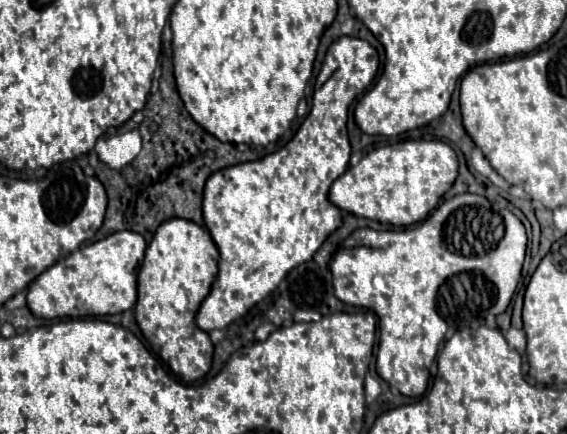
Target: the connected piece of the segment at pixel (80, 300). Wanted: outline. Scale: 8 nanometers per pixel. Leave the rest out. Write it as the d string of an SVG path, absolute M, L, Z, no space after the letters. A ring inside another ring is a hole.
M118 231L102 241L82 245L40 273L26 289L26 305L34 317L98 317L128 311L136 303L136 275L146 241L134 231Z

